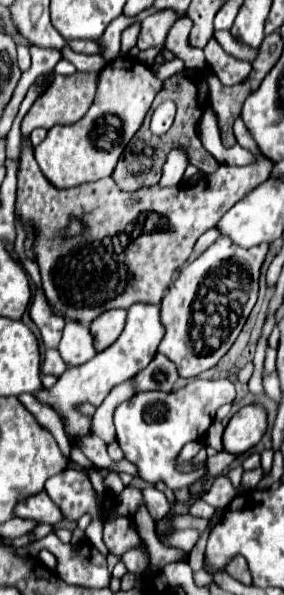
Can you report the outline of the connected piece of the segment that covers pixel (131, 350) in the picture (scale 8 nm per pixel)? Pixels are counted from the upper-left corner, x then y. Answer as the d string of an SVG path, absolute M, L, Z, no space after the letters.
M135 303L127 309L125 329L113 345L109 345L105 351L97 353L91 361L87 361L83 365L67 367L65 373L57 377L57 383L53 387L49 387L49 389L43 387L33 395L37 397L39 403L45 403L51 409L55 409L65 427L67 437L71 441L79 441L91 433L91 417L87 417L79 411L81 403L91 403L91 405L99 407L115 385L125 383L127 379L135 377L141 369L145 369L157 353L159 341L163 339L163 331L165 329L161 325L159 305Z

